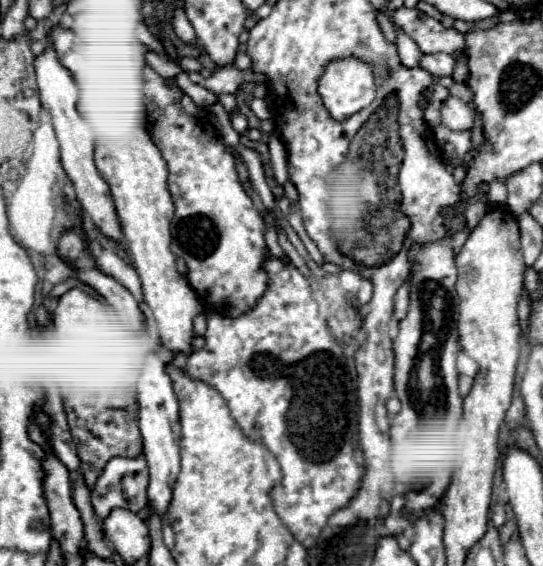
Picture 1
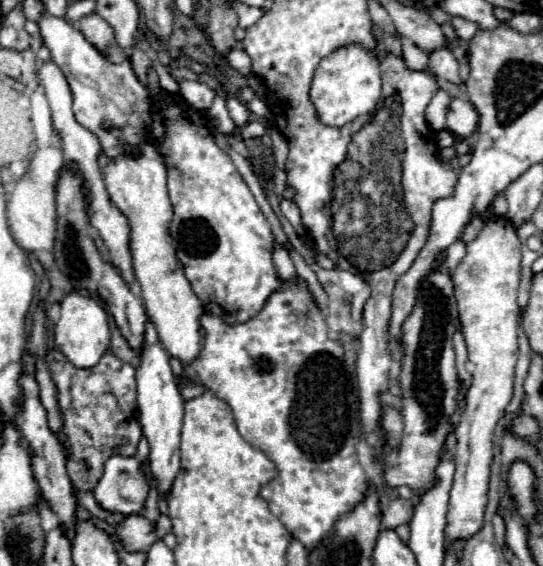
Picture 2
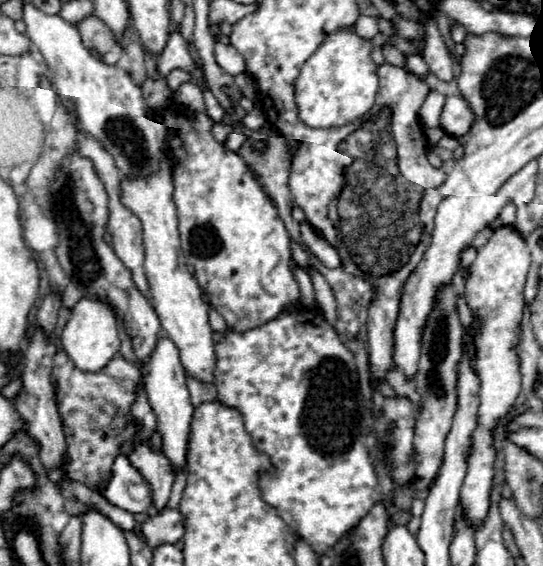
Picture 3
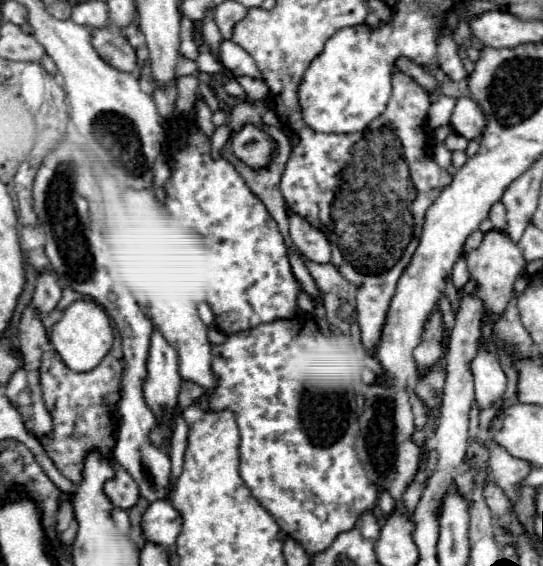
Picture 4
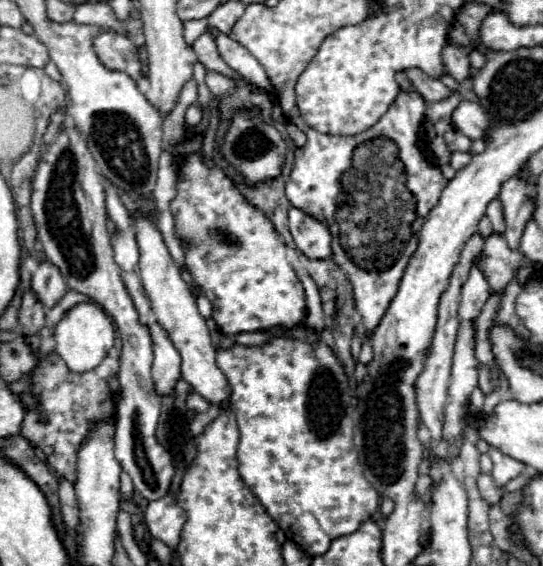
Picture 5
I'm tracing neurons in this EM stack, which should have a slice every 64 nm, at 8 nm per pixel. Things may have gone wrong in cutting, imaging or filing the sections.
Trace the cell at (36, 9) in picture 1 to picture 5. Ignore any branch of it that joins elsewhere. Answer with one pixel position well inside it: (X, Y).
(7, 13)

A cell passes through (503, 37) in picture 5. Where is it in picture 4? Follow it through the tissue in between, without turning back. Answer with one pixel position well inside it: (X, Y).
(496, 29)

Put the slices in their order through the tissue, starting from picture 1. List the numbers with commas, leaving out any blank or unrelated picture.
1, 2, 3, 4, 5

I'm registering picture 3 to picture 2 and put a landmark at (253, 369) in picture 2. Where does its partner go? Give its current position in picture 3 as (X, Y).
(262, 371)

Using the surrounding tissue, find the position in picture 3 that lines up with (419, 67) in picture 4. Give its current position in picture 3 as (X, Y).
(410, 65)

